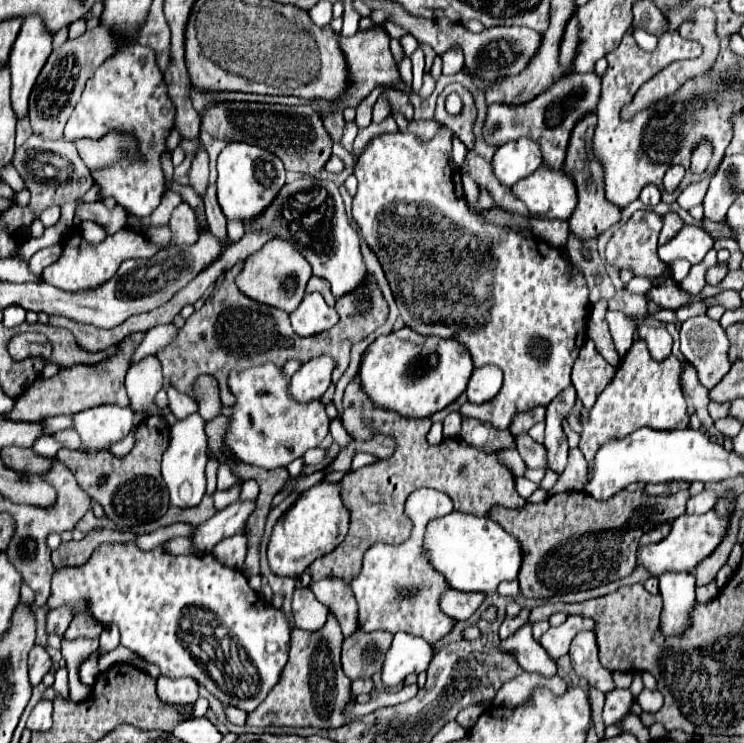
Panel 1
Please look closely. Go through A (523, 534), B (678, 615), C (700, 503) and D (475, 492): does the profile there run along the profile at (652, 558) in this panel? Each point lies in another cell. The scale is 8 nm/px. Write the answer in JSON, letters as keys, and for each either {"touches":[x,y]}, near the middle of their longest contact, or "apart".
{"A":{"touches":[636,556]},"B":{"touches":[675,571]},"C":{"touches":[698,514]},"D":"apart"}

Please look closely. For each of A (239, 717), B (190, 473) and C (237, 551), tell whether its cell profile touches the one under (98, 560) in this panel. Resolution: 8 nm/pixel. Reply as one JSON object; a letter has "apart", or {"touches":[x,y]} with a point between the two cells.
{"A":{"touches":[237,707]},"B":"apart","C":{"touches":[224,563]}}

